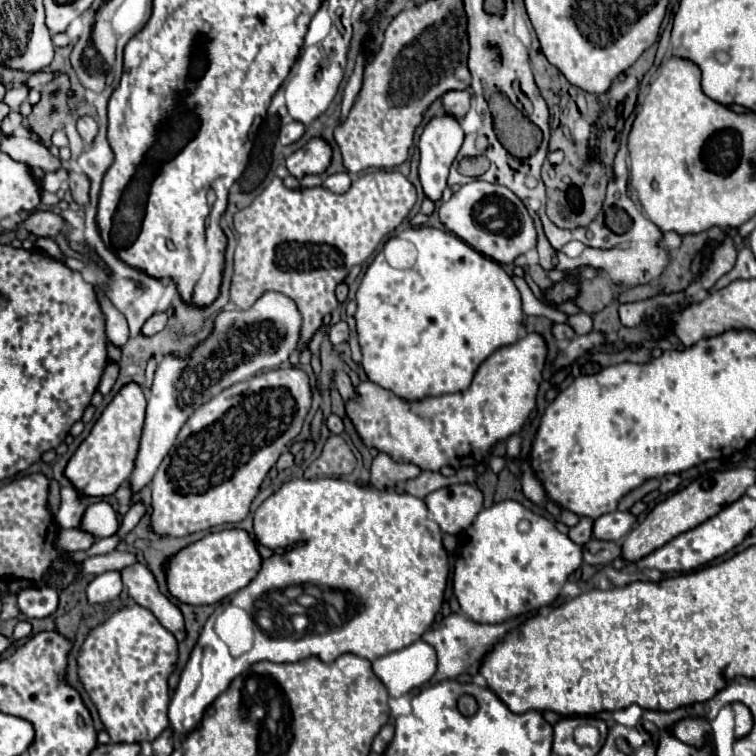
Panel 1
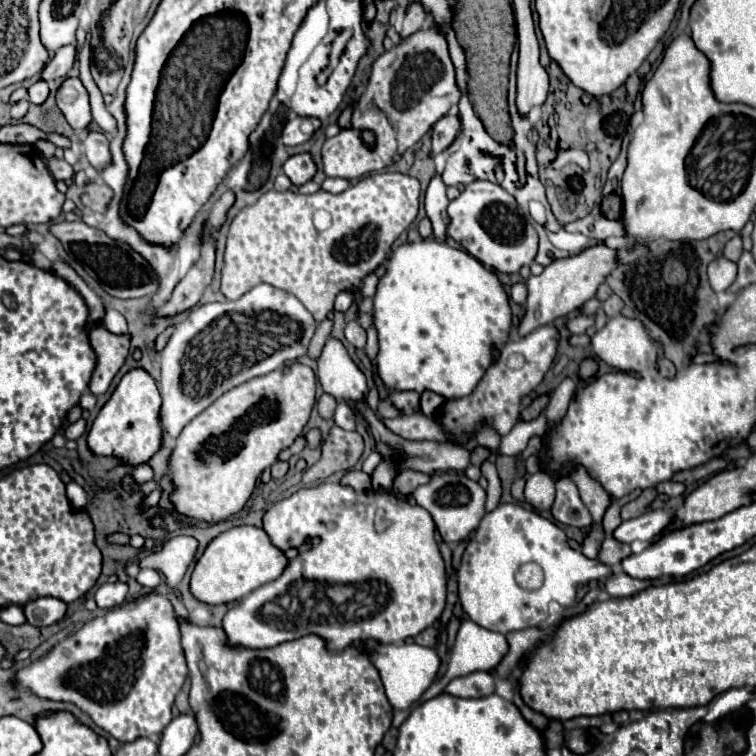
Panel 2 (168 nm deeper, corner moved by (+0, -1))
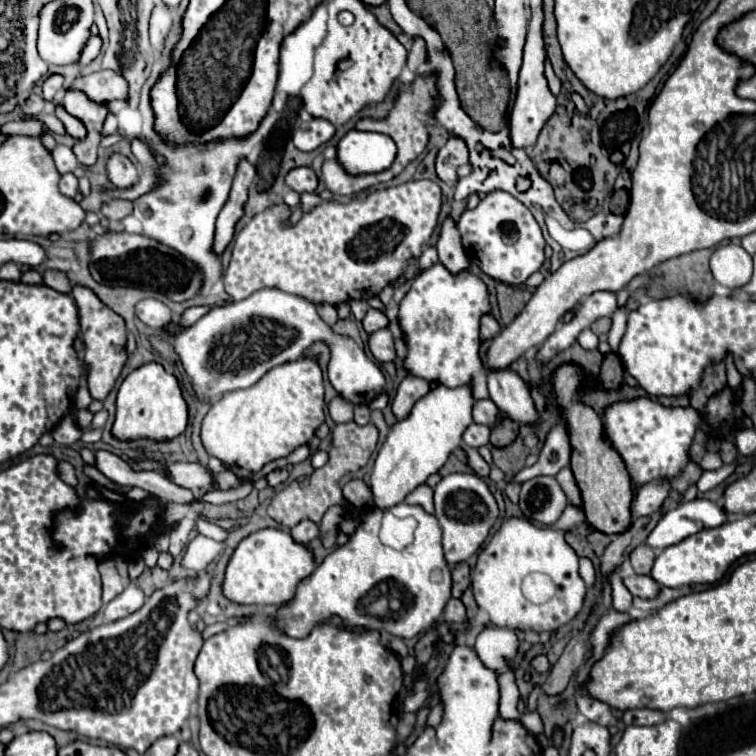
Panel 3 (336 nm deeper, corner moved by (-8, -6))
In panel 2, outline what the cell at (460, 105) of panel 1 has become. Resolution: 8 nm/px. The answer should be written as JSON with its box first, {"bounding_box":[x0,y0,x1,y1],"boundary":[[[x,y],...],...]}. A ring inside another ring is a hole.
{"bounding_box":[431,116,459,156],"boundary":[[[445,116],[433,126],[433,148],[431,156],[441,154],[445,148],[449,148],[459,134],[459,118],[457,116]]]}

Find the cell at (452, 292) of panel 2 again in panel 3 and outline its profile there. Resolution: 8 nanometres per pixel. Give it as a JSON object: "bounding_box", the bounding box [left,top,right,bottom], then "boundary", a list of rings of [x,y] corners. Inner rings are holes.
{"bounding_box":[399,263,491,401],"boundary":[[[443,263],[419,269],[411,289],[399,303],[399,325],[405,335],[407,355],[403,367],[409,375],[445,387],[471,387],[475,401],[489,399],[487,373],[481,357],[481,317],[491,313],[485,281],[469,271],[451,273]]]}

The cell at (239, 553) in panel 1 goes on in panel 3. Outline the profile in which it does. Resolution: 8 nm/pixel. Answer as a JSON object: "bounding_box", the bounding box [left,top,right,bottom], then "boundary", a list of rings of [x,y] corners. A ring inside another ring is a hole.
{"bounding_box":[223,529,315,605],"boundary":[[[261,529],[245,537],[233,551],[223,579],[223,595],[239,605],[281,605],[293,597],[297,581],[315,569],[307,547],[295,543],[283,529]]]}

